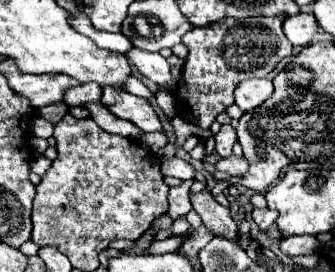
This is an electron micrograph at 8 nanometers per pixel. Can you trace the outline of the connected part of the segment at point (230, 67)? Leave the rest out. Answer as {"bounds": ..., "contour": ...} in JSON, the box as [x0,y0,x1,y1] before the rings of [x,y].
{"bounds":[176,16,292,130],"contour":[[[286,16],[224,18],[188,32],[182,42],[188,46],[182,80],[176,88],[176,112],[184,120],[208,130],[220,112],[234,102],[238,82],[254,76],[268,76],[278,62],[292,56],[292,44],[282,32]]]}

